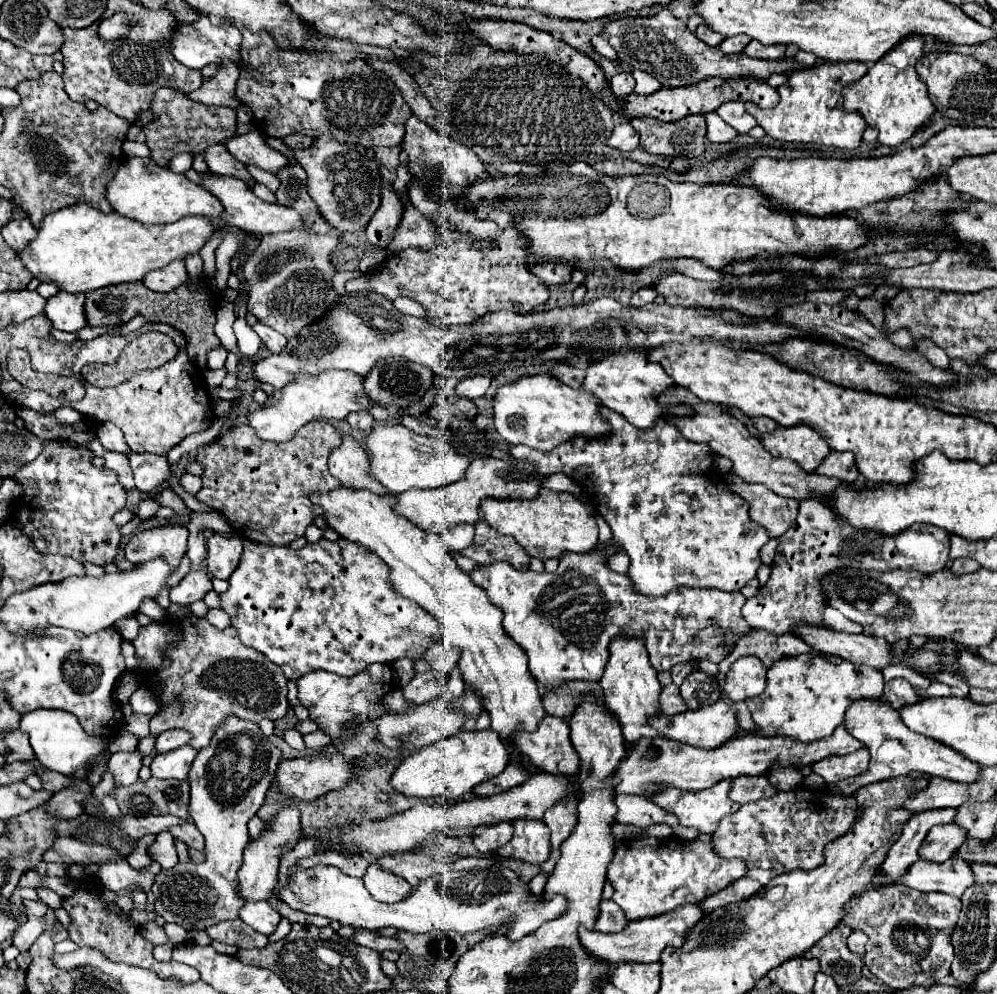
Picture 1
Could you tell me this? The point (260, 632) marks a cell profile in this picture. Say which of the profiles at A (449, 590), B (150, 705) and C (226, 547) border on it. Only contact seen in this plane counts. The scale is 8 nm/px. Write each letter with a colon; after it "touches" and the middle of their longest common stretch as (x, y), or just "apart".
A: touches (392, 582)
B: apart
C: touches (240, 560)

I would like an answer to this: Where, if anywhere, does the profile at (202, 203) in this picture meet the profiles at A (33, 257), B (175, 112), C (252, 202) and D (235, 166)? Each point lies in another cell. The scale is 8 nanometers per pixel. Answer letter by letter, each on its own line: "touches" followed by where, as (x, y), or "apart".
A: touches (171, 222)
B: touches (158, 164)
C: touches (218, 200)
D: apart

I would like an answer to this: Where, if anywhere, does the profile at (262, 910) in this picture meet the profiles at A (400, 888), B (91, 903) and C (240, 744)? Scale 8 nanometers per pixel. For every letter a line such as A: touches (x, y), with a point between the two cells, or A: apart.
A: apart
B: apart
C: touches (240, 909)

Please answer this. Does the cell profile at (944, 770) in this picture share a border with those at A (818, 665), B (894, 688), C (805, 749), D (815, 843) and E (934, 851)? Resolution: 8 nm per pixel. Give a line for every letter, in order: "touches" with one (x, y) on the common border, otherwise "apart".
A: touches (854, 700)
B: touches (890, 704)
C: touches (852, 735)
D: touches (838, 792)
E: apart

